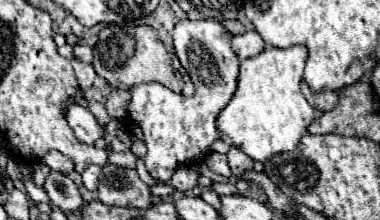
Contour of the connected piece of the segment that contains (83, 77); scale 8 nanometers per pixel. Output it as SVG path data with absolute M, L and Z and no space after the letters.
M73 59L71 63L73 63L73 69L75 69L75 77L77 77L77 81L79 81L81 89L87 89L87 87L91 87L93 79L97 77L92 65L89 65L89 63L83 63L83 61L79 61L79 59Z

